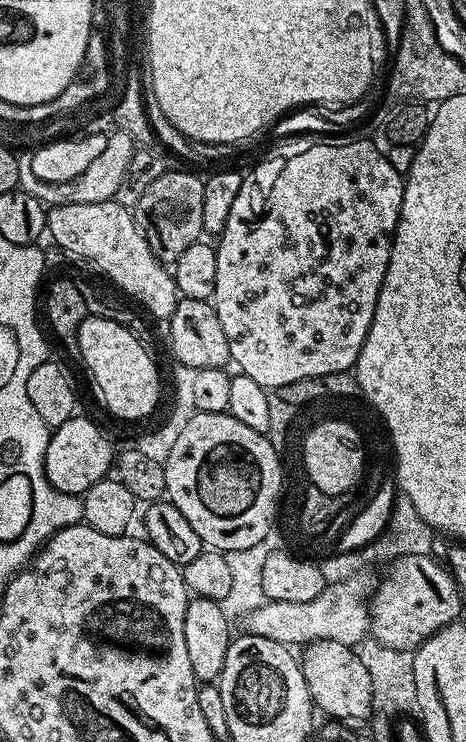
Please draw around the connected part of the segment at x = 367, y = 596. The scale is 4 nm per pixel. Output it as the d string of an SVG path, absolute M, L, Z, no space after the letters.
M360 570L336 582L329 581L322 594L309 602L278 602L268 600L260 604L248 617L244 624L247 635L270 638L285 646L300 644L307 646L314 641L330 640L354 648L371 631L370 601L376 590L378 578L368 570Z

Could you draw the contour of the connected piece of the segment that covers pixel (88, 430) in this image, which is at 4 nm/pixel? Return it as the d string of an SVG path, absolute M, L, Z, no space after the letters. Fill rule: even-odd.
M83 414L71 416L49 435L44 455L44 473L50 486L71 496L83 497L84 492L94 486L94 482L105 479L113 468L114 451L107 434Z

